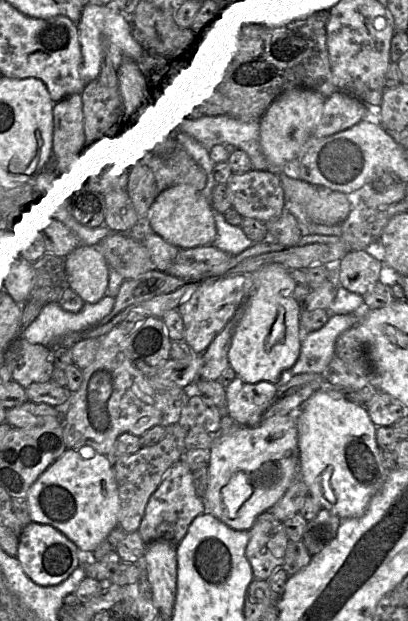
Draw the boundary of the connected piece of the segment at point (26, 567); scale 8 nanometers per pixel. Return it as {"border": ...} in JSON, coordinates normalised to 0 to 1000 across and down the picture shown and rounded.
{"border":[[[74,841],[49,863],[39,899],[49,905],[61,924],[91,942],[118,945],[159,936],[186,915],[203,910],[203,890],[157,860],[125,845]]]}

